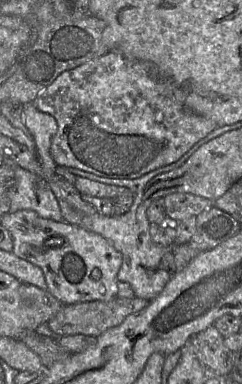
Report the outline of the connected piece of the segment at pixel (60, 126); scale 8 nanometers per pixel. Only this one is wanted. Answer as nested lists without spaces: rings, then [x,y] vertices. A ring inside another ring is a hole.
[[[108,51],[105,55],[61,73],[32,104],[56,120],[57,132],[50,147],[56,165],[108,178],[136,179],[176,162],[195,143],[218,127],[214,121],[190,111],[178,101],[172,86],[157,75],[153,64],[129,60],[117,51]]]

